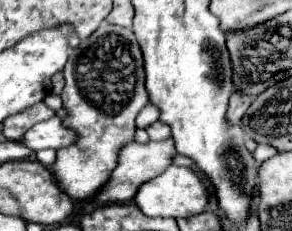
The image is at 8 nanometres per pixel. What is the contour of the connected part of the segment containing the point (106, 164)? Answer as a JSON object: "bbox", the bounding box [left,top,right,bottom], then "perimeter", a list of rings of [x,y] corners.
{"bbox":[49,21,149,201],"perimeter":[[[107,21],[101,23],[93,35],[81,41],[79,47],[71,49],[63,75],[65,75],[65,87],[63,87],[61,99],[63,99],[63,109],[67,111],[67,115],[63,117],[63,125],[75,131],[77,141],[65,149],[57,149],[57,161],[49,165],[49,169],[55,181],[65,189],[65,193],[71,195],[71,199],[85,201],[97,195],[97,191],[101,191],[103,185],[109,181],[111,171],[117,167],[119,149],[127,141],[133,141],[133,135],[137,129],[135,117],[149,103],[149,93],[145,89],[143,55],[133,31],[119,25],[111,25]]]}

